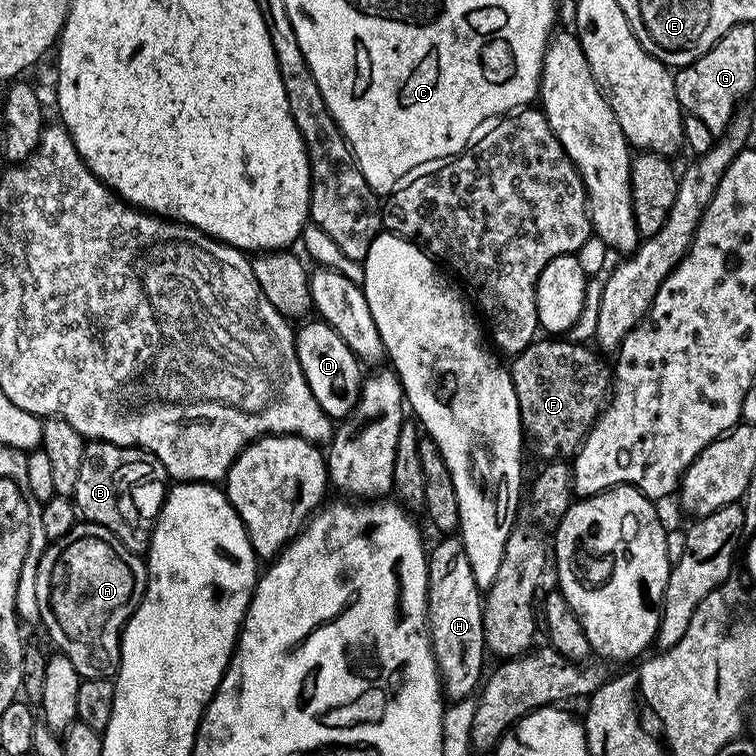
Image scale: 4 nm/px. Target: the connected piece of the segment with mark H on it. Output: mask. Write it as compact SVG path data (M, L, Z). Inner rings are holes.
M456 534L440 538L428 552L428 637L432 639L443 695L449 701L464 700L472 691L473 695L481 687L486 672L484 596L474 578L474 570L470 570L464 543Z

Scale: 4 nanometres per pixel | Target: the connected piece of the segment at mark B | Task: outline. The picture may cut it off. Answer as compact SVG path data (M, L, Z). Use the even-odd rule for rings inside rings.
M88 442L84 446L82 470L74 493L77 513L87 523L101 524L137 554L147 553L152 527L160 517L160 507L168 494L169 474L152 452L143 448L123 448L117 444Z

